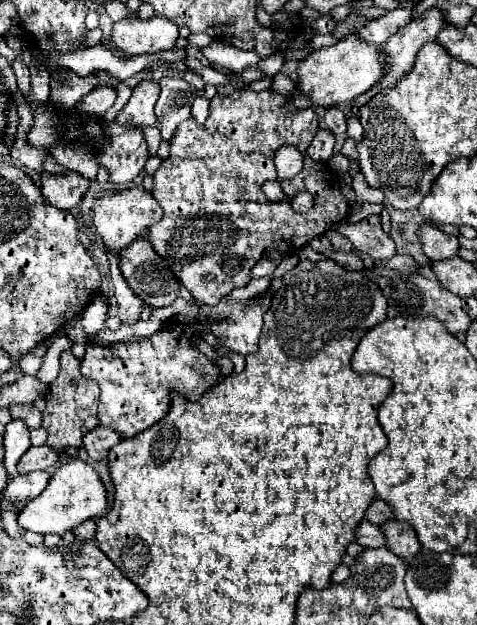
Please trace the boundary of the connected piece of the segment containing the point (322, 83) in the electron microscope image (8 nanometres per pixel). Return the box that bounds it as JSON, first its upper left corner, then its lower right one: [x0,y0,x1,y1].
[297,34,381,108]

